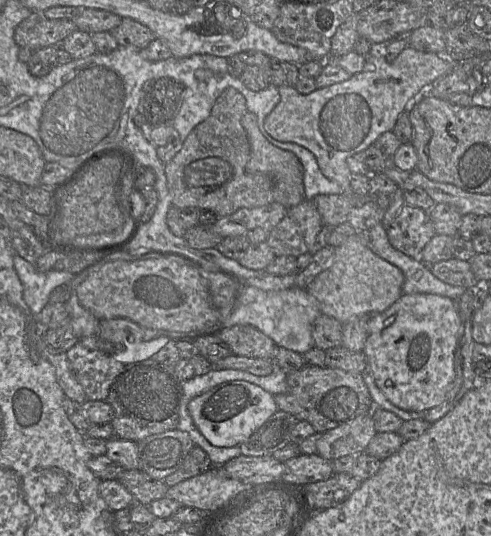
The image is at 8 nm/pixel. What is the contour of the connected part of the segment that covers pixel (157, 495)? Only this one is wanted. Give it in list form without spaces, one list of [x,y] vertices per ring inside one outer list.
[[[139,469],[123,470],[117,480],[135,499],[135,504],[149,505],[166,497],[168,486],[164,481],[154,480]]]

